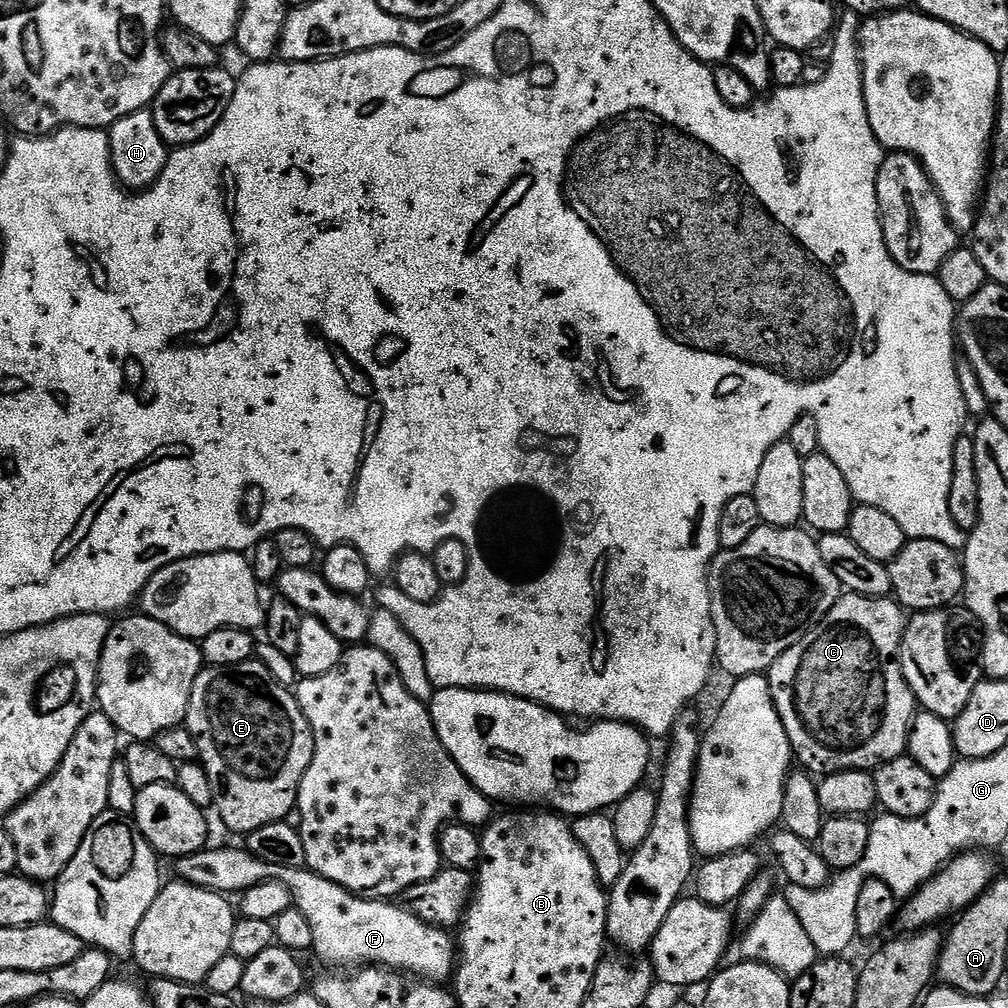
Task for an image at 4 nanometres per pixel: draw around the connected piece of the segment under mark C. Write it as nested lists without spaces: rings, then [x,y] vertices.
[[[844,592],[839,602],[830,610],[830,614],[826,614],[826,618],[821,624],[811,628],[799,642],[794,646],[790,646],[790,650],[783,652],[772,663],[771,668],[766,673],[768,685],[772,691],[772,701],[778,710],[778,718],[782,718],[782,726],[786,730],[786,738],[790,738],[792,755],[798,761],[801,769],[807,770],[812,774],[817,774],[816,772],[820,772],[819,774],[841,772],[851,768],[875,770],[880,765],[907,753],[912,719],[916,717],[918,711],[916,696],[910,690],[900,665],[900,647],[902,646],[902,638],[908,622],[909,617],[906,615],[905,609],[901,608],[895,599],[887,596],[859,596],[853,592]]]

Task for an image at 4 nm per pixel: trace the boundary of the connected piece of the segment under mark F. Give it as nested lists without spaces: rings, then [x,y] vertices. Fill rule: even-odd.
[[[243,847],[212,848],[181,856],[175,861],[181,881],[221,894],[242,894],[247,888],[267,880],[282,882],[290,890],[294,907],[306,914],[314,942],[312,952],[332,970],[356,970],[361,966],[391,968],[411,974],[425,982],[448,982],[453,979],[458,944],[443,928],[422,922],[396,902],[363,900],[342,886],[303,868],[270,866],[254,858]]]

